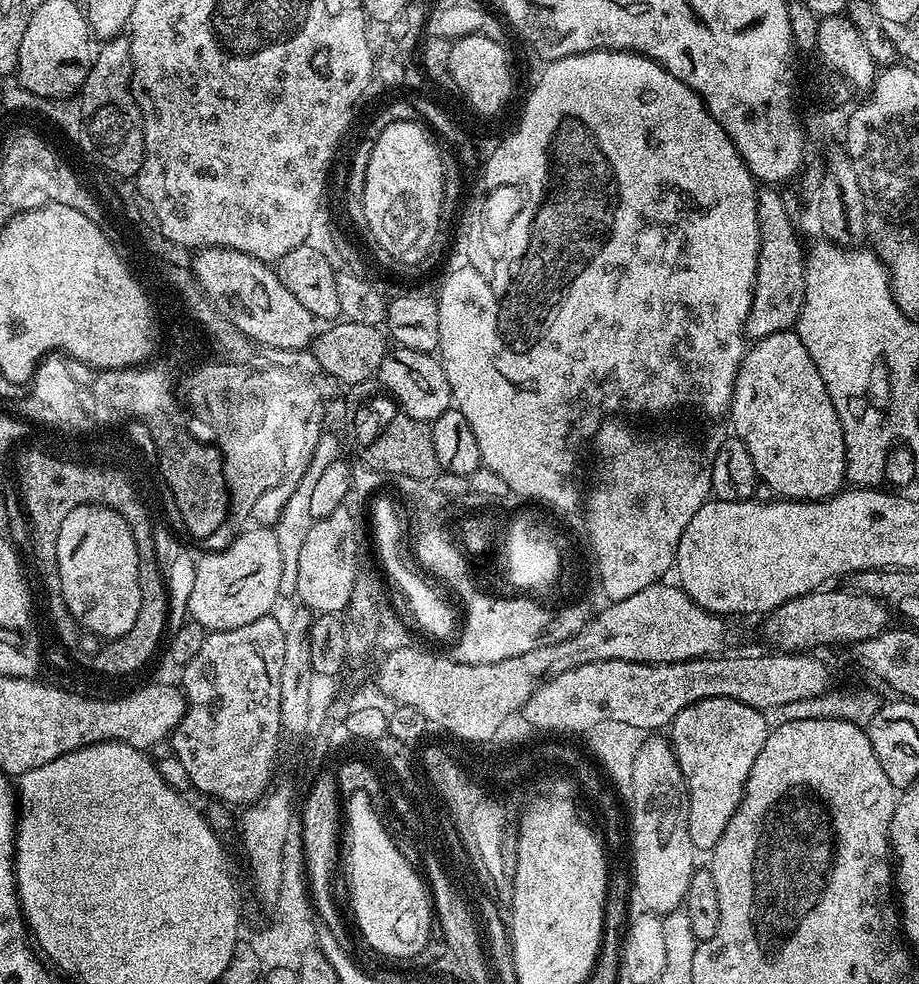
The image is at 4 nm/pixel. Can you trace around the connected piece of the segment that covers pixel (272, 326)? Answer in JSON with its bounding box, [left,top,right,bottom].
[190,248,318,349]

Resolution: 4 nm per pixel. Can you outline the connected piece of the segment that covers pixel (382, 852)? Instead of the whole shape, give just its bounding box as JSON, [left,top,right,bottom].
[342,793,434,961]

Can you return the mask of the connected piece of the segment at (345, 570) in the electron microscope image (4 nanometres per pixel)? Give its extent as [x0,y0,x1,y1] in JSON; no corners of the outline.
[296,506,361,614]

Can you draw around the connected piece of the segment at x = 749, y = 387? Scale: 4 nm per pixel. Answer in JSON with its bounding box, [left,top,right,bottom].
[731,331,846,500]

